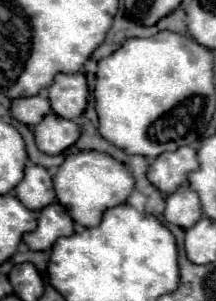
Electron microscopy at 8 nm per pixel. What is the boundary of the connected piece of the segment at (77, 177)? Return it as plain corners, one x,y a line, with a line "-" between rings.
78,151
70,153
58,167
58,173
54,177
54,189
58,203
66,207
66,211
76,223
84,227
94,227
98,225
106,209
126,203
126,199
134,191
134,177
126,171
126,167
120,161
106,153

